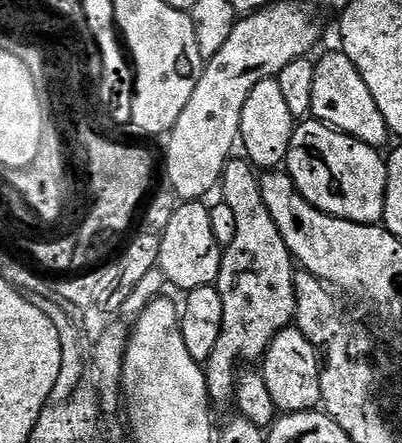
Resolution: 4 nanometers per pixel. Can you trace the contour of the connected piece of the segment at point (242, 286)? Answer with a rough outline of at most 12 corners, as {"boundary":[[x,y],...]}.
{"boundary":[[258,173],[221,175],[235,214],[216,282],[223,330],[206,379],[260,361],[297,315],[295,261]]}

